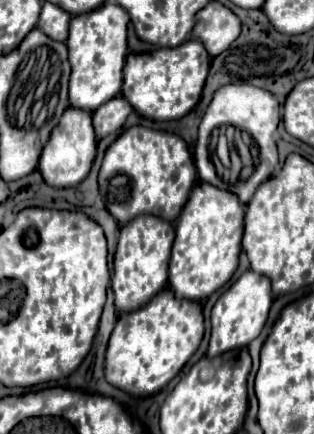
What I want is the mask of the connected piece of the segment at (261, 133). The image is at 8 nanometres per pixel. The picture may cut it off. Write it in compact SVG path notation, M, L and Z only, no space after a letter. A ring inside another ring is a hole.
M244 81L222 85L214 93L214 97L212 97L202 121L200 121L200 127L198 127L194 163L196 163L196 169L198 169L200 181L206 181L206 183L212 183L216 187L222 187L222 189L228 189L228 191L236 193L238 199L246 205L252 199L258 185L264 183L278 169L278 151L276 151L276 127L278 127L278 123L280 123L280 105L278 105L276 97L270 91L260 89L256 85L250 85L250 83L244 83ZM218 125L234 125L238 129L248 131L256 139L256 143L260 147L260 163L258 163L256 171L248 179L236 181L236 183L226 183L222 177L218 177L218 173L216 173L212 161L210 161L210 155L208 155L210 136L213 130L218 128Z

